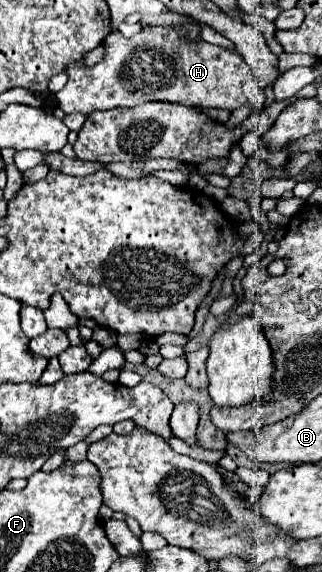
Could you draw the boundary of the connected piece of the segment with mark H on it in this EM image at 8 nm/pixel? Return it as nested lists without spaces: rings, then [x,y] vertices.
[[[187,23],[181,27],[169,27],[169,29],[159,27],[157,33],[153,29],[145,29],[131,39],[125,39],[120,32],[112,32],[107,35],[105,43],[107,43],[107,55],[99,65],[87,69],[87,67],[81,67],[79,63],[71,63],[71,67],[67,67],[69,81],[55,95],[57,105],[65,113],[75,111],[75,113],[89,115],[97,109],[131,107],[131,105],[139,103],[139,99],[143,99],[143,101],[155,101],[155,99],[175,101],[175,103],[183,103],[189,107],[217,107],[217,109],[227,109],[227,111],[235,111],[237,107],[247,103],[247,97],[243,93],[243,81],[249,75],[253,75],[251,67],[247,63],[243,63],[243,55],[237,49],[223,49],[219,45],[201,41],[199,27],[195,23]]]

